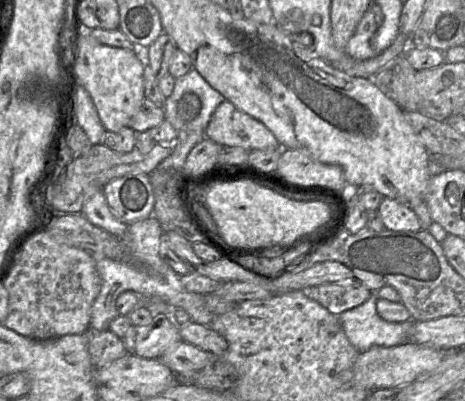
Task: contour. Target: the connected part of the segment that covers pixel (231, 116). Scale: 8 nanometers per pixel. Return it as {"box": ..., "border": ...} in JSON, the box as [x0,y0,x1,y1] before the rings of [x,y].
{"box":[205,100,279,150],"border":[[[225,100],[213,113],[205,129],[205,138],[228,147],[246,150],[275,149],[279,142],[261,122]]]}

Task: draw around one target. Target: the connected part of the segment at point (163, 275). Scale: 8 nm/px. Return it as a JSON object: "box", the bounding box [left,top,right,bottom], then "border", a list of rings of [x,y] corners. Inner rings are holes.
{"box":[90,216,215,331],"border":[[[151,216],[147,219],[139,220],[134,222],[133,224],[130,224],[124,236],[120,238],[120,240],[127,247],[128,259],[115,260],[105,257],[104,255],[92,254],[95,259],[98,274],[101,278],[101,289],[92,305],[90,318],[91,327],[99,331],[109,330],[110,322],[118,315],[116,300],[118,296],[125,291],[133,291],[137,293],[141,297],[141,299],[164,300],[171,308],[183,308],[184,310],[186,310],[190,314],[192,321],[203,325],[210,325],[215,315],[204,308],[205,294],[187,291],[181,283],[181,275],[177,274],[160,257],[159,248],[162,233],[163,229],[160,222],[154,216]]]}

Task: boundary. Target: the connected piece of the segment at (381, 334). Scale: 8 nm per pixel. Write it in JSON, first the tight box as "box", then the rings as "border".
{"box":[338,292,415,352],"border":[[[373,292],[363,304],[338,315],[351,344],[364,352],[373,346],[398,346],[410,342],[415,321],[387,322],[377,313],[378,295]]]}

